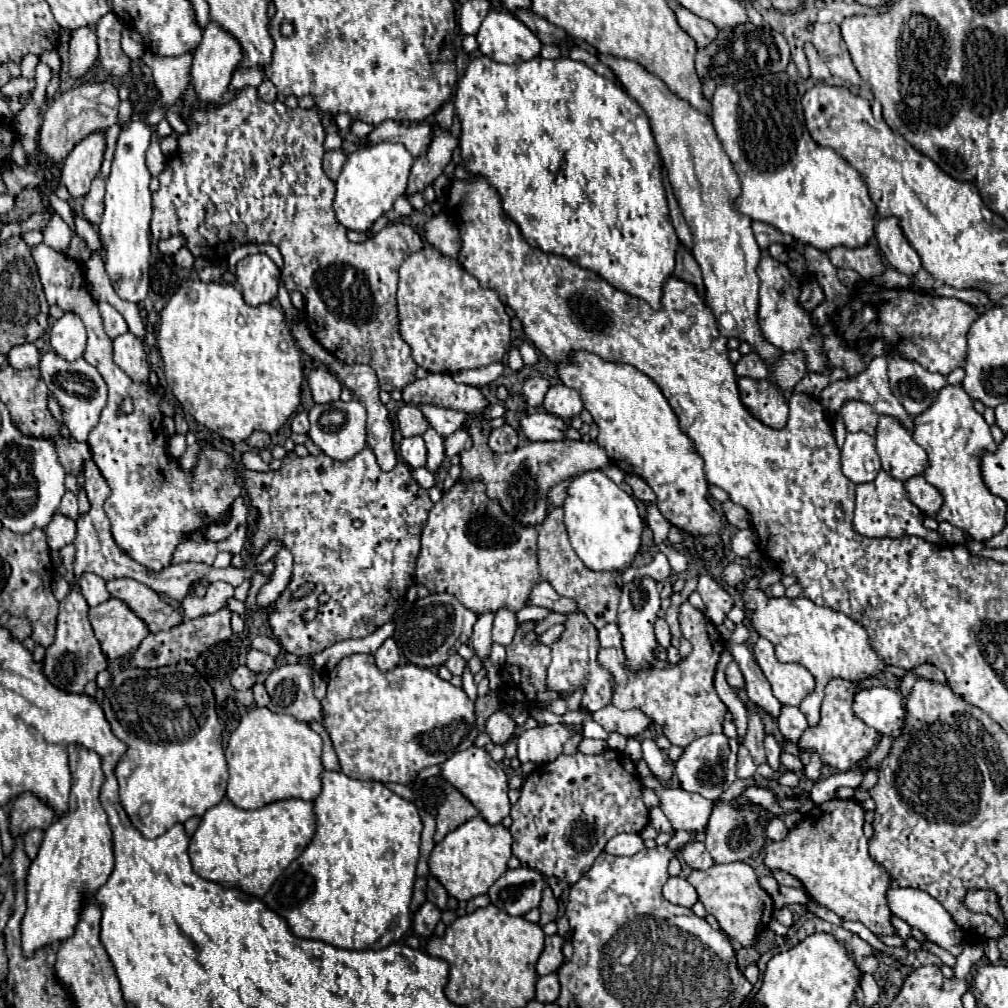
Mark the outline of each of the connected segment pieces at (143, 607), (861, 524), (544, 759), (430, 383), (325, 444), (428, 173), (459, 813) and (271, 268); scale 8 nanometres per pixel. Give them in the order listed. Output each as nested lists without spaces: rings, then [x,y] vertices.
[[[119,577],[115,581],[107,581],[107,591],[111,597],[121,599],[141,621],[145,621],[151,633],[167,631],[183,621],[177,609],[173,609],[153,589],[135,579]]]
[[[879,471],[875,481],[857,485],[853,527],[857,533],[865,537],[905,537],[905,535],[925,537],[927,535],[927,529],[923,527],[923,513],[909,501],[905,485],[889,477],[885,471]]]
[[[555,723],[547,727],[527,729],[519,735],[519,761],[535,761],[539,765],[555,761],[563,753],[563,745],[567,739],[577,735],[577,729],[567,729],[565,723]]]
[[[429,373],[425,379],[415,379],[403,387],[405,403],[431,403],[451,409],[461,409],[477,415],[487,407],[487,399],[477,387],[459,385],[451,375]]]
[[[351,399],[349,403],[333,401],[327,405],[313,405],[309,411],[309,421],[311,421],[309,437],[331,459],[347,461],[355,457],[367,445],[365,443],[365,419],[367,419],[365,407],[355,399]]]
[[[433,125],[435,137],[431,137],[431,145],[423,157],[417,157],[407,185],[407,195],[413,191],[423,191],[425,185],[431,185],[449,165],[453,151],[459,147],[459,137],[455,137],[451,131],[441,129],[439,125]]]
[[[441,775],[415,781],[413,793],[415,793],[415,805],[427,811],[429,815],[433,815],[437,823],[435,837],[433,837],[435,843],[439,843],[449,831],[457,829],[465,821],[479,815],[479,811],[471,805],[471,801],[465,799],[465,795],[459,793]]]
[[[253,253],[241,259],[235,277],[245,303],[253,307],[271,303],[277,297],[281,271],[265,253]]]

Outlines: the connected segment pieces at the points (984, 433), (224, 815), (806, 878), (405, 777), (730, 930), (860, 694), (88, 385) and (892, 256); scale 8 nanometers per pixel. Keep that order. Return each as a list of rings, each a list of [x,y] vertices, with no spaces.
[[[945,385],[937,393],[935,405],[915,417],[913,439],[925,449],[929,457],[925,481],[937,487],[945,499],[935,519],[959,527],[975,541],[987,541],[999,535],[1007,527],[1007,503],[985,487],[981,475],[981,457],[985,451],[997,451],[997,443],[991,437],[989,425],[973,409],[973,401],[961,389],[961,385]]]
[[[223,799],[207,809],[189,843],[193,871],[223,887],[235,887],[253,897],[263,897],[285,867],[299,857],[315,833],[313,803],[301,799],[285,799],[269,803],[261,809],[245,811]]]
[[[831,799],[817,805],[803,815],[803,823],[791,829],[783,841],[767,845],[765,865],[795,875],[817,903],[839,917],[849,921],[859,919],[877,935],[893,935],[893,925],[889,921],[891,911],[885,899],[891,877],[869,855],[867,837],[863,835],[863,817],[865,811],[857,799]]]
[[[347,655],[343,657],[343,661],[339,661],[327,675],[327,695],[321,701],[321,709],[323,709],[323,727],[327,731],[327,735],[331,737],[335,755],[341,763],[341,771],[351,777],[351,779],[361,779],[361,781],[381,781],[381,783],[403,783],[409,785],[411,781],[415,781],[415,777],[421,773],[421,769],[431,767],[431,765],[441,765],[443,761],[447,761],[447,757],[453,757],[459,751],[465,751],[469,745],[473,745],[475,737],[477,737],[477,729],[475,729],[475,713],[473,713],[473,701],[469,701],[469,697],[465,695],[463,689],[453,687],[451,683],[439,679],[433,671],[425,669],[425,667],[417,667],[417,665],[397,665],[391,671],[381,671],[375,661],[373,655]]]
[[[721,863],[713,865],[707,871],[693,871],[687,881],[697,889],[699,901],[707,909],[707,913],[715,915],[721,929],[741,947],[749,947],[755,943],[761,929],[773,917],[773,899],[759,887],[757,875],[747,863]]]
[[[883,685],[859,689],[853,699],[853,713],[879,733],[887,733],[891,737],[901,735],[905,709],[901,707],[901,699],[893,689]]]
[[[53,351],[41,353],[39,357],[39,371],[43,381],[47,383],[51,395],[57,399],[57,403],[61,405],[63,411],[63,421],[71,431],[71,437],[79,443],[87,441],[89,431],[97,425],[99,415],[107,403],[107,385],[103,381],[103,377],[99,375],[99,371],[89,365],[85,359],[77,359],[77,361],[65,361],[63,357],[59,357]]]
[[[881,217],[877,223],[875,237],[879,241],[879,249],[885,261],[905,275],[915,275],[921,269],[921,261],[917,251],[905,239],[897,217]]]

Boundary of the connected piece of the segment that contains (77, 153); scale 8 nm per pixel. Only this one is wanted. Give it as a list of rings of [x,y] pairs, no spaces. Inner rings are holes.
[[[91,133],[65,159],[59,171],[59,183],[67,187],[73,199],[87,195],[93,177],[101,169],[105,149],[105,133]]]

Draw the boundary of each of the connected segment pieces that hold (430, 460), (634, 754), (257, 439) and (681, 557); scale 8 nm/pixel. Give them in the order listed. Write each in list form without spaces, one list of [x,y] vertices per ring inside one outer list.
[[[429,427],[427,433],[423,433],[423,439],[427,443],[427,469],[433,473],[433,471],[437,471],[437,467],[443,463],[443,457],[445,457],[443,437],[437,435],[437,431],[433,427]]]
[[[629,737],[627,747],[625,747],[625,753],[627,753],[627,757],[631,757],[631,761],[633,761],[633,763],[641,761],[641,743],[639,743],[637,739]]]
[[[255,431],[255,433],[251,433],[251,437],[245,441],[251,449],[265,449],[269,443],[271,443],[271,437],[267,435],[267,433],[263,433],[263,431]]]
[[[663,545],[661,551],[667,555],[669,563],[671,563],[671,569],[675,573],[683,573],[687,569],[687,557],[683,551],[677,551],[677,549],[671,549],[671,545]]]

